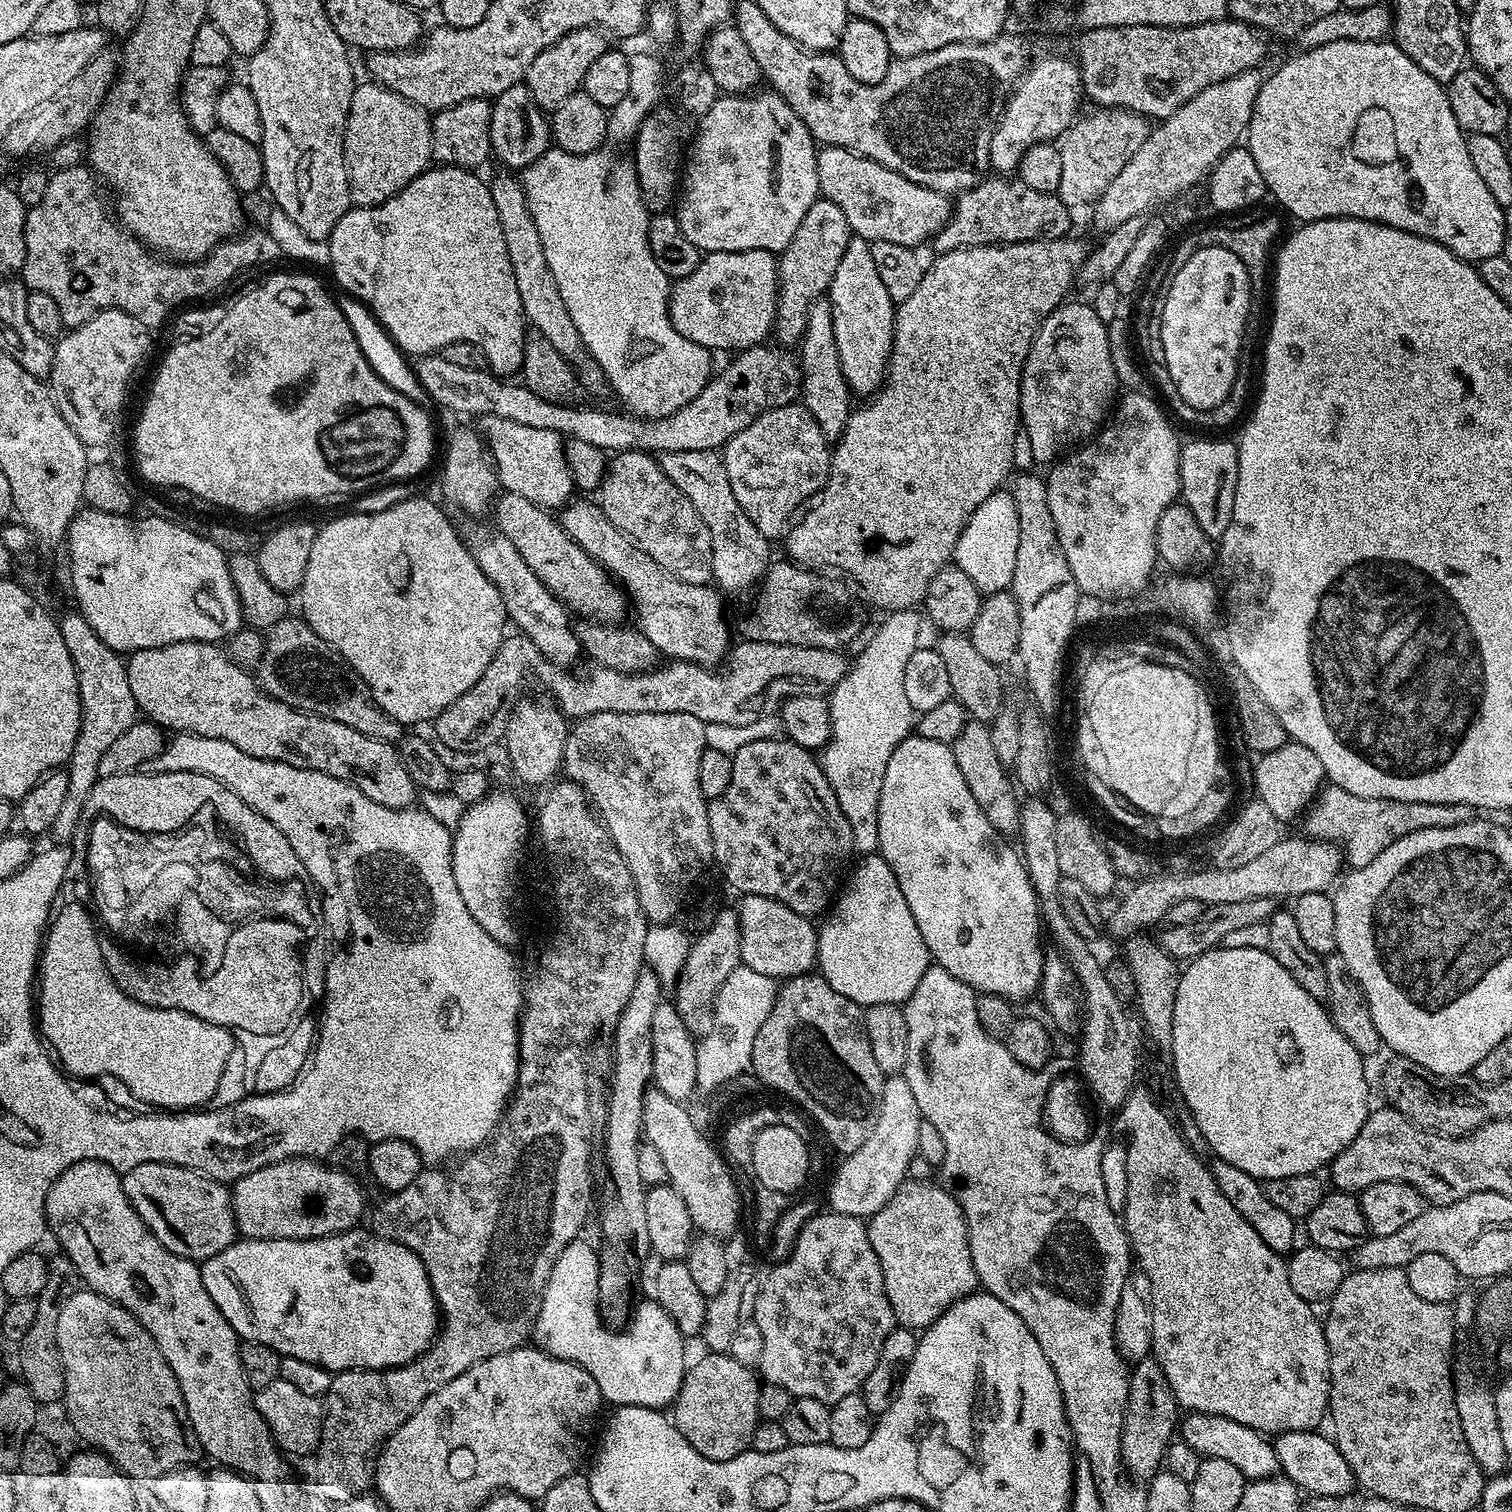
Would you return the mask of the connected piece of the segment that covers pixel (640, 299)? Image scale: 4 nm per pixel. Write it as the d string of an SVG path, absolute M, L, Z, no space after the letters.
M632 52L629 55L630 62L630 87L626 89L626 94L622 97L622 102L614 106L608 112L608 138L606 146L599 152L591 152L585 156L575 156L569 152L562 151L561 148L550 146L538 162L534 162L529 168L523 169L522 183L526 202L530 206L530 214L534 218L534 226L538 226L538 235L542 238L542 250L546 250L546 262L550 262L550 274L554 274L554 282L558 282L558 294L562 294L562 302L566 302L566 310L570 310L570 318L574 318L574 326L578 326L578 334L582 336L582 342L588 348L588 352L596 360L598 366L604 371L604 379L609 389L616 391L616 396L625 404L627 411L632 414L667 414L674 410L682 410L707 386L710 377L713 375L712 368L713 353L704 348L698 342L690 342L690 338L682 338L678 330L670 320L668 313L668 293L670 291L670 281L666 274L662 274L658 262L654 262L654 254L650 250L648 241L648 222L650 213L648 205L644 203L644 196L640 193L640 183L636 177L636 165L631 155L620 153L620 148L627 149L635 141L636 134L640 129L640 124L648 117L648 113L657 107L660 94L664 90L664 68L648 52Z

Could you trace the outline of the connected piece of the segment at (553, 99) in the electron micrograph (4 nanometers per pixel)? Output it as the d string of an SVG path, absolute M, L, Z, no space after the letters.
M579 28L542 50L542 54L538 54L534 62L530 62L522 81L530 90L536 105L545 113L551 114L558 106L562 106L562 102L566 102L566 98L570 98L570 94L581 91L586 70L590 70L591 64L609 51L610 44L607 39L609 37L599 28Z

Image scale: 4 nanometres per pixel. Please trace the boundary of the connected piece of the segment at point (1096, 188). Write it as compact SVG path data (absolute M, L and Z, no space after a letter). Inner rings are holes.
M1100 108L1092 111L1096 112L1089 116L1081 115L1058 140L1062 154L1062 182L1058 182L1058 195L1070 210L1099 200L1106 186L1118 178L1118 170L1122 170L1122 166L1134 158L1134 150L1146 142L1150 131L1149 121L1131 108Z

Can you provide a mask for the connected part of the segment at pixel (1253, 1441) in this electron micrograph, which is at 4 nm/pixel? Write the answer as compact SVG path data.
M1188 1412L1179 1421L1178 1436L1185 1440L1202 1458L1223 1458L1242 1470L1245 1481L1267 1480L1277 1475L1280 1463L1276 1457L1273 1441L1267 1435L1255 1432L1250 1426L1242 1426L1242 1422L1234 1422L1230 1418L1222 1418L1218 1414L1205 1412Z

